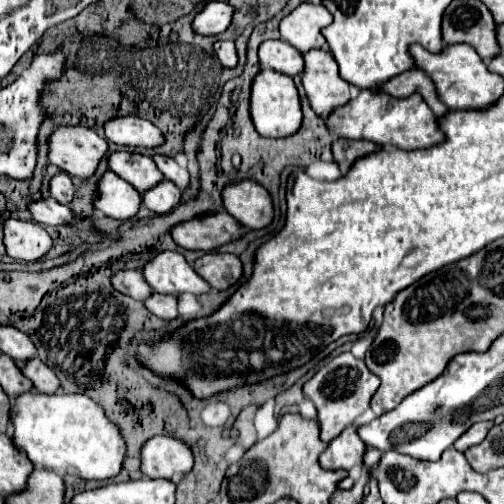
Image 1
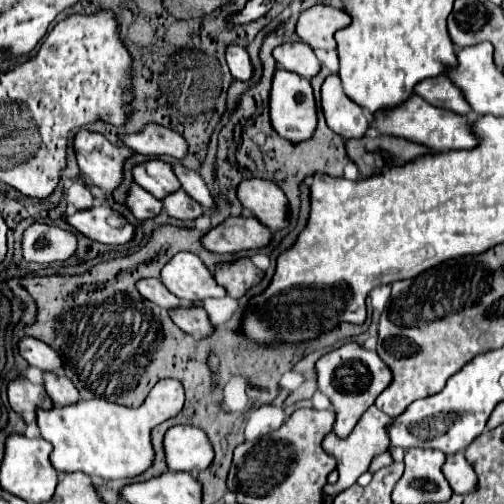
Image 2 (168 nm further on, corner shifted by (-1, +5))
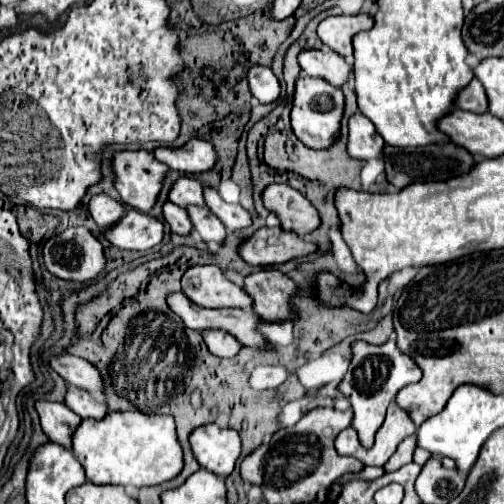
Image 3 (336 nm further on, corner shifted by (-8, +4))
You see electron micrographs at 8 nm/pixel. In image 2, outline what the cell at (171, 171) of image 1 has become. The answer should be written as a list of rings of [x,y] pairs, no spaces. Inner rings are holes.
[[[175,165],[173,171],[175,171],[175,175],[179,177],[181,187],[183,187],[197,203],[201,203],[205,209],[215,209],[215,207],[217,207],[217,203],[215,203],[213,195],[209,193],[205,181],[201,179],[201,175],[197,175],[195,171],[191,171],[191,169],[183,167],[183,165]]]

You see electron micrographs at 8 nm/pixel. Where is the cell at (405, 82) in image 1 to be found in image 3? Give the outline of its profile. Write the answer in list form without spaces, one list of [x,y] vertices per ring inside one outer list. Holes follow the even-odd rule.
[[[472,78],[468,86],[464,86],[458,96],[456,96],[456,102],[454,102],[456,108],[460,110],[470,110],[470,112],[476,112],[476,114],[482,114],[488,110],[488,98],[486,98],[486,92],[484,92],[484,86]]]

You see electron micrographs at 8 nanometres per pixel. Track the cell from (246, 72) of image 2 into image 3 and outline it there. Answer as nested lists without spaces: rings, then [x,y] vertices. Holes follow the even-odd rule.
[[[252,64],[248,70],[248,86],[252,96],[258,98],[258,102],[262,104],[274,102],[280,94],[280,84],[268,66]]]

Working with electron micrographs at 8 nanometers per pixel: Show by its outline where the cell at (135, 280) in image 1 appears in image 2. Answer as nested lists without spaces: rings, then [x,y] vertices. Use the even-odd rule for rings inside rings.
[[[141,279],[137,283],[137,289],[141,291],[141,295],[149,301],[153,301],[155,305],[171,311],[171,309],[179,309],[179,307],[191,307],[191,303],[183,303],[181,299],[177,299],[173,293],[167,291],[167,287],[159,281],[159,279]]]

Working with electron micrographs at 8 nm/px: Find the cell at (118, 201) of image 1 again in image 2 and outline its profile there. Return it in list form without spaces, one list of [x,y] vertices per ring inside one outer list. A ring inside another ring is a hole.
[[[137,183],[131,187],[131,195],[127,197],[127,205],[133,211],[133,215],[141,221],[153,219],[163,211],[163,203],[159,199],[155,199],[153,195],[149,195],[149,191],[139,187]]]

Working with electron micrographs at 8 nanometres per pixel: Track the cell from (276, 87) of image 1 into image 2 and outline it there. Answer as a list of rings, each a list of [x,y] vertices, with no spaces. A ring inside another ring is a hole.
[[[277,69],[273,77],[273,87],[271,87],[271,123],[273,129],[287,141],[291,143],[301,143],[311,139],[311,135],[317,129],[317,103],[313,95],[313,87],[305,77],[299,77],[297,73]]]

